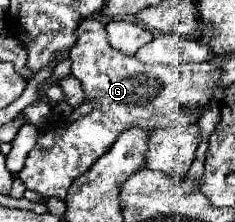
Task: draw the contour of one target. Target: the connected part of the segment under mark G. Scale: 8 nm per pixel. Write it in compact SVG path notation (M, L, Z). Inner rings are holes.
M85 19L77 27L77 43L71 49L71 75L75 75L85 91L85 99L95 99L97 109L71 123L55 147L43 151L35 147L19 171L19 179L27 189L43 197L65 201L69 185L87 173L91 165L111 149L115 137L129 129L135 121L151 131L157 127L187 127L199 121L201 113L211 103L211 93L219 87L219 69L213 63L201 65L143 65L133 55L123 55L107 43L105 25ZM187 85L187 89L183 89Z

